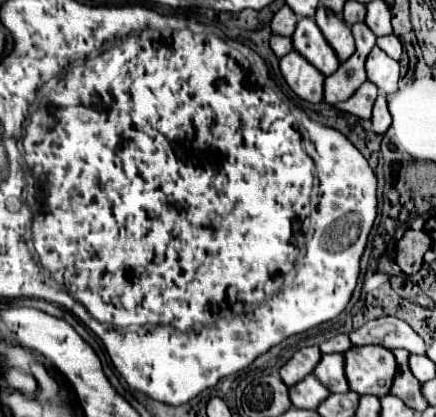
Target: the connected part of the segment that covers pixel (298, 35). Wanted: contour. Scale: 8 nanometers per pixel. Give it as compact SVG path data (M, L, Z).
M300 18L296 24L296 32L292 34L294 50L298 50L310 64L314 64L324 76L336 72L340 60L336 52L328 48L328 40L324 40L320 28L312 18Z

